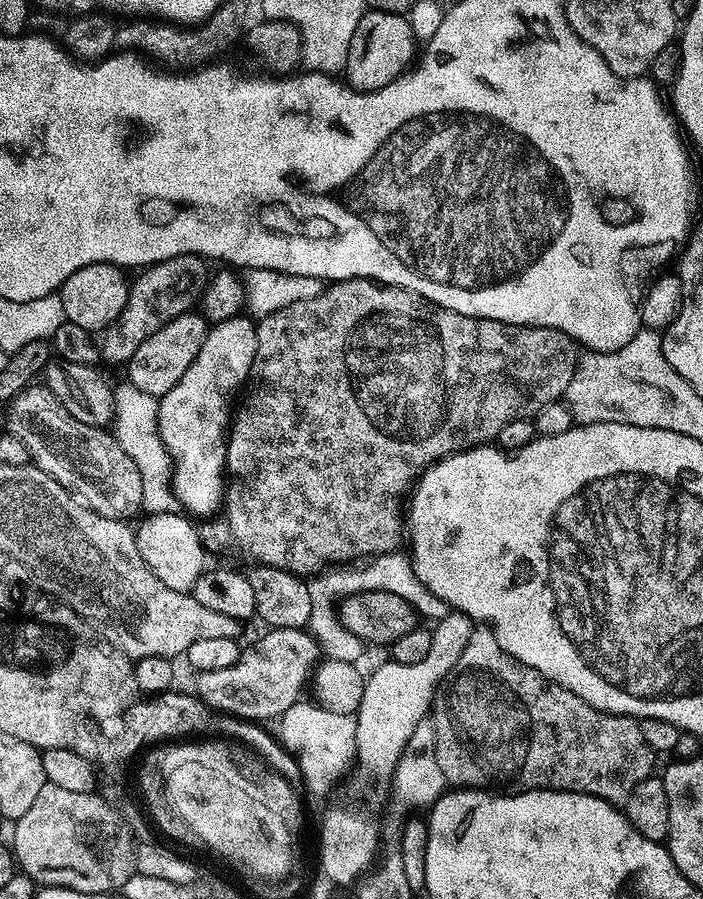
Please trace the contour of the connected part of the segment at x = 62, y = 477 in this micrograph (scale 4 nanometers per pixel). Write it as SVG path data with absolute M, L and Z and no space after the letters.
M36 387L23 388L6 408L6 430L14 438L22 438L32 455L31 463L98 514L125 522L131 521L131 516L139 517L144 504L144 480L139 466L110 433L79 420L71 412L73 409L54 398L48 387Z

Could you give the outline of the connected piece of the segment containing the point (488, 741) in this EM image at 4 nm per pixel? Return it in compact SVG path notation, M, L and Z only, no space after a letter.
M488 626L473 627L470 634L470 642L466 642L466 650L462 650L462 658L454 662L447 676L440 682L436 689L436 696L432 700L430 709L430 722L434 726L434 738L436 739L436 757L438 767L444 775L445 785L456 790L491 790L496 794L515 794L518 792L537 792L538 790L550 790L551 792L577 792L593 796L613 806L622 806L630 798L634 786L653 775L652 758L654 751L643 736L641 721L634 716L619 716L613 712L603 712L594 706L590 706L578 694L566 690L562 686L552 683L538 670L518 662L498 642L495 632Z

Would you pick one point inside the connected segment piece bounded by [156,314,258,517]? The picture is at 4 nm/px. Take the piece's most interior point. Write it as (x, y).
(193, 420)

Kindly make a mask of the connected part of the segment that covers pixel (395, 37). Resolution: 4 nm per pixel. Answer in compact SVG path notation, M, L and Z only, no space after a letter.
M375 10L365 11L354 30L354 36L350 41L349 57L346 58L342 71L344 76L348 75L347 87L355 88L357 92L373 92L382 90L382 86L390 86L390 82L394 82L409 71L417 55L416 47L418 41L407 15Z

